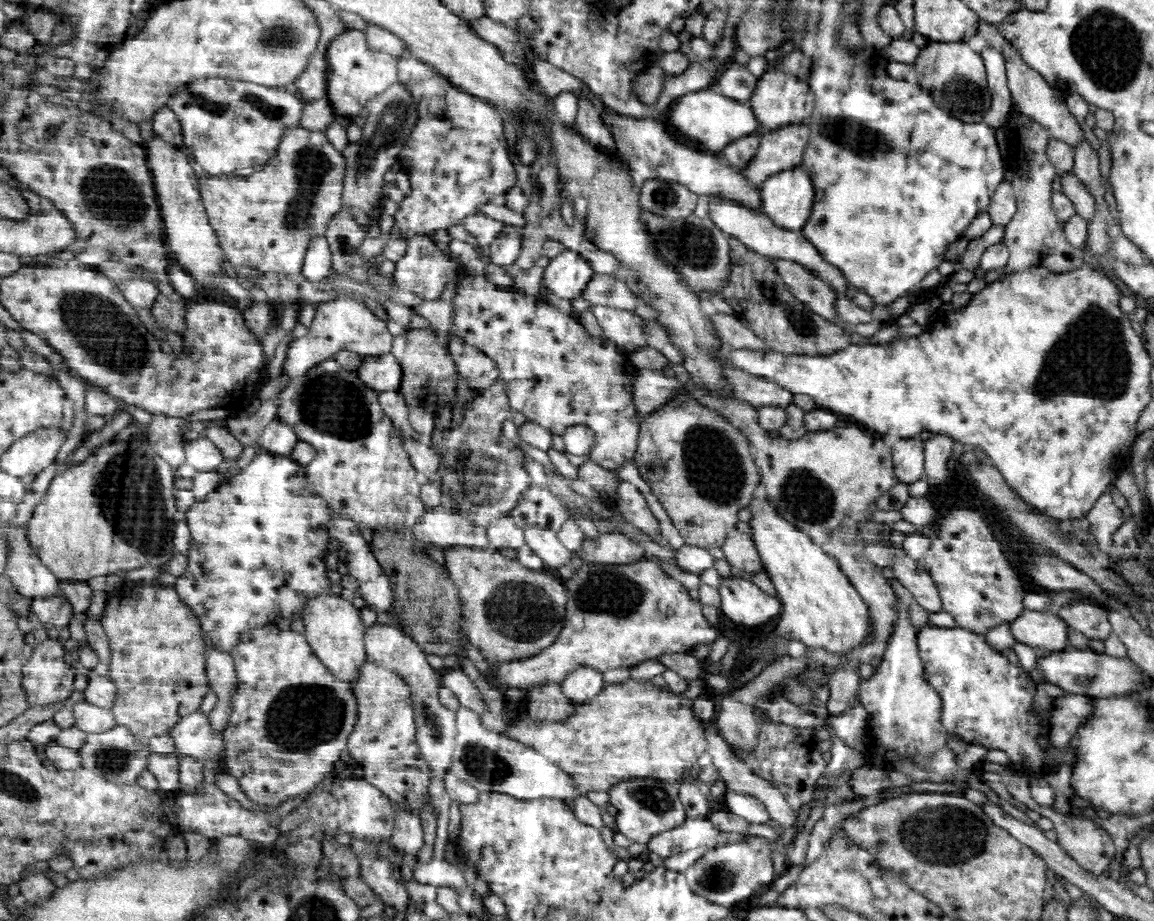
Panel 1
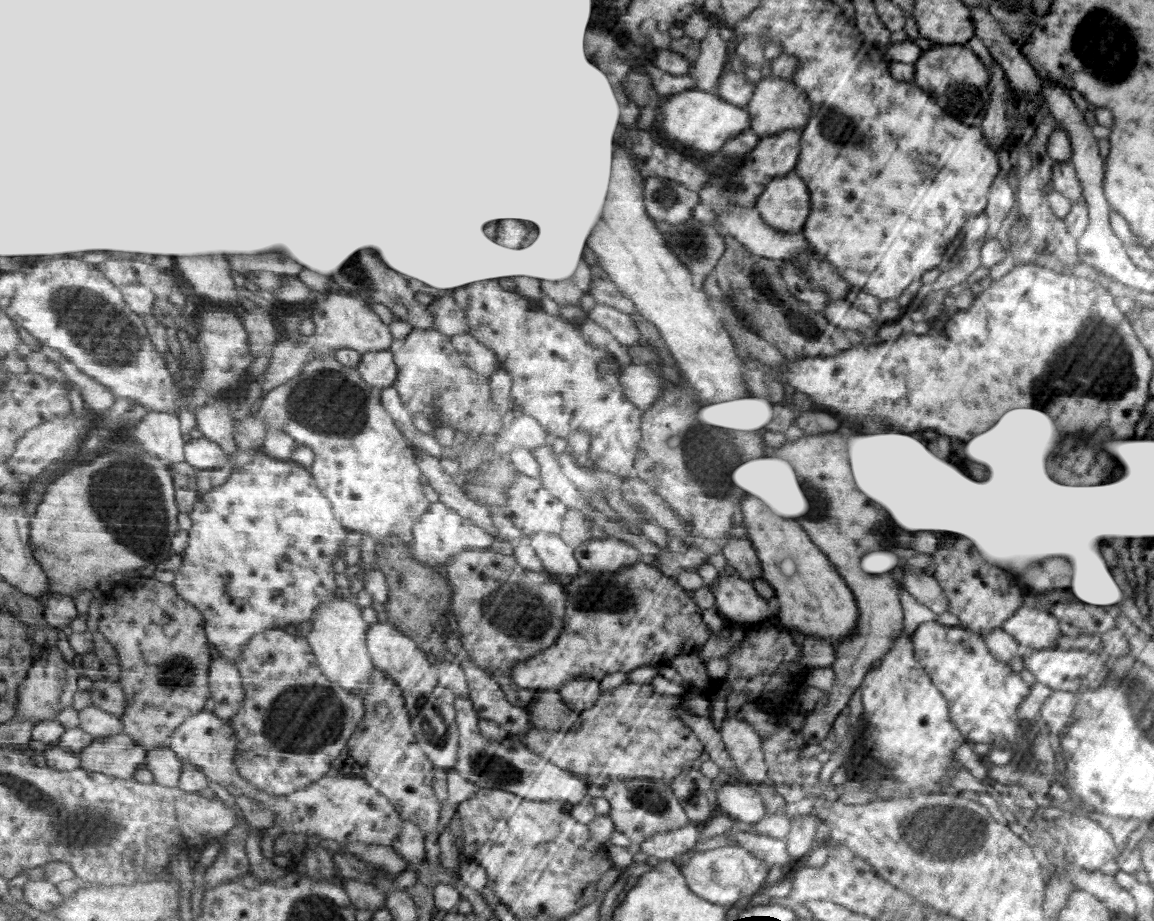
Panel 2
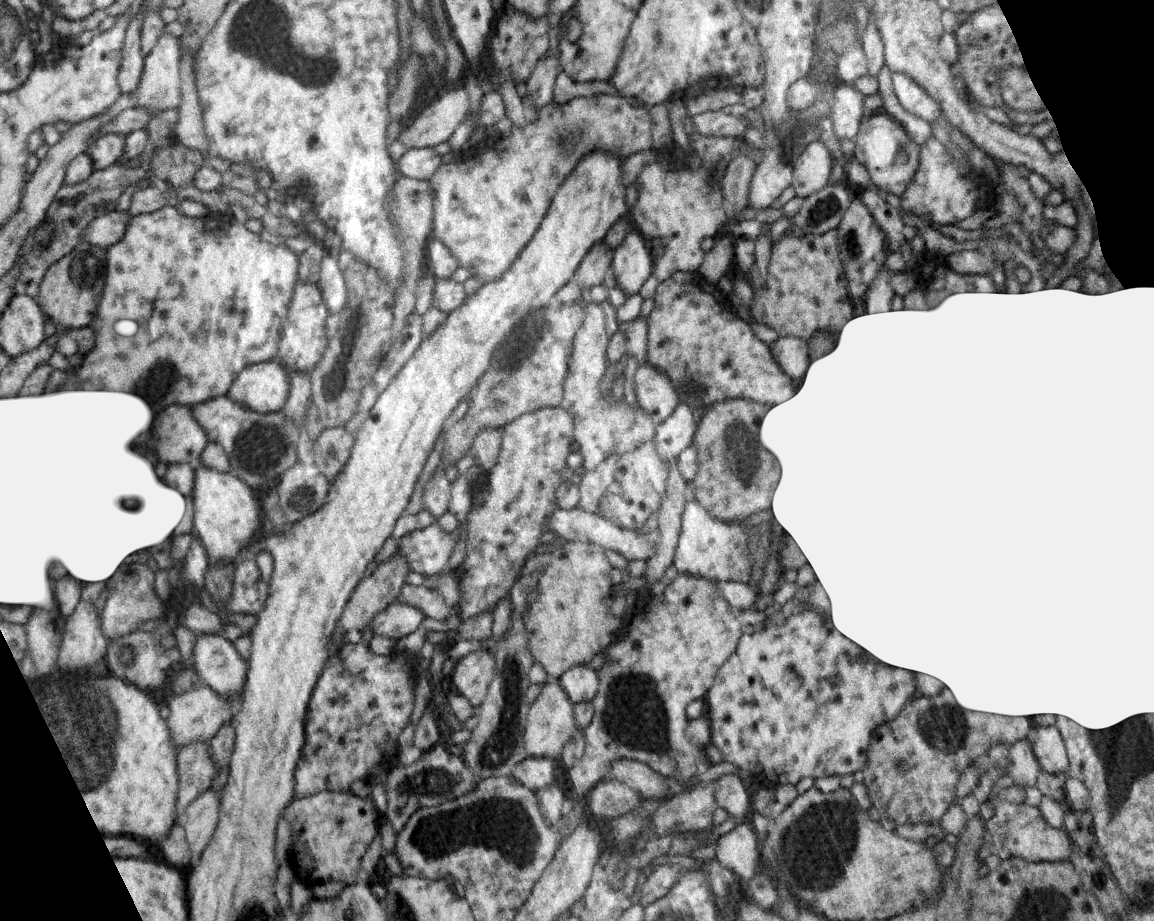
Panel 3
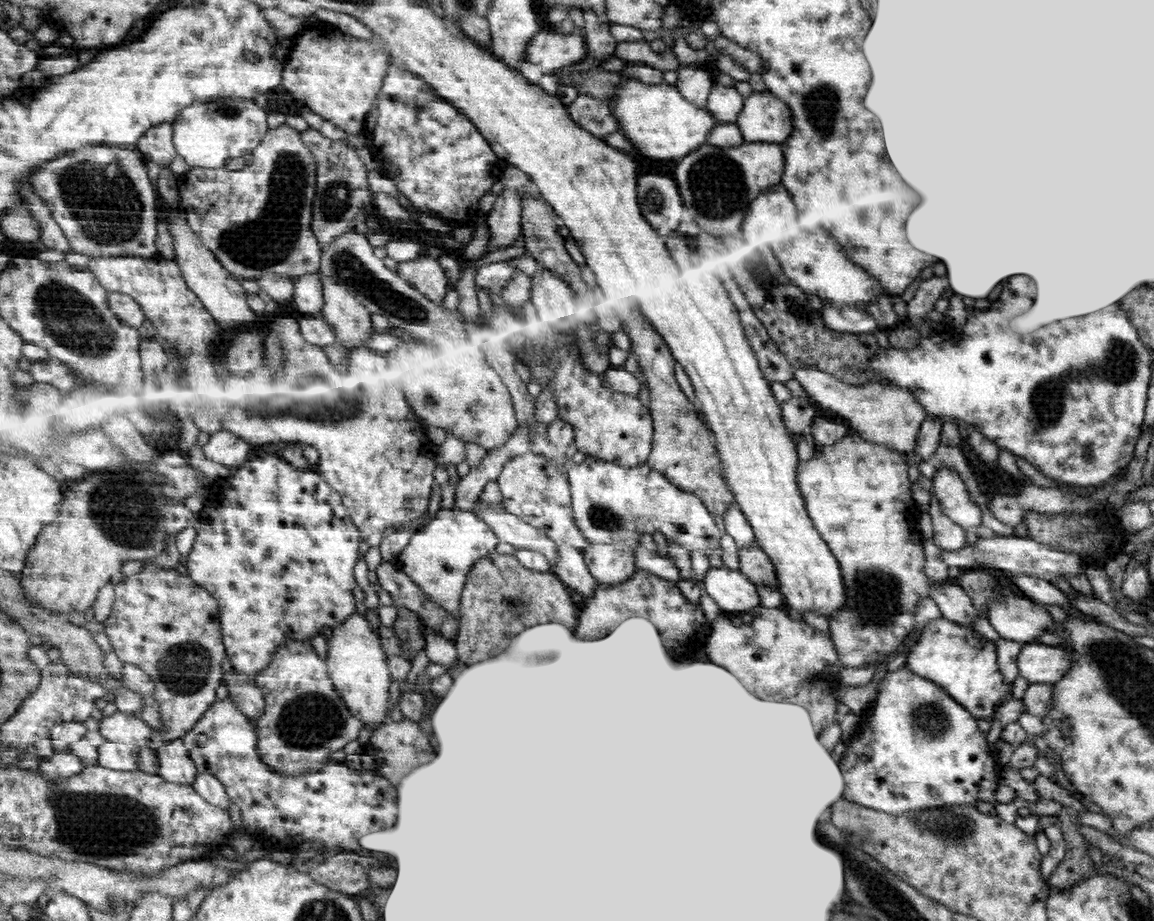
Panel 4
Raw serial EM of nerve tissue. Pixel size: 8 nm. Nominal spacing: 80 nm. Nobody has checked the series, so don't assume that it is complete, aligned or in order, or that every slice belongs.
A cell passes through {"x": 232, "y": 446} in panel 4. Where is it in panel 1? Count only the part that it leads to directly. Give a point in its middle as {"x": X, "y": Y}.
{"x": 202, "y": 454}

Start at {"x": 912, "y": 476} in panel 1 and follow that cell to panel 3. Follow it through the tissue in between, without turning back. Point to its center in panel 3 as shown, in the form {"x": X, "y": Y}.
{"x": 420, "y": 163}

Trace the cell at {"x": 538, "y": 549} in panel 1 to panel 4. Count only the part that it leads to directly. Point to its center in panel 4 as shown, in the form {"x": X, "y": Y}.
{"x": 573, "y": 570}

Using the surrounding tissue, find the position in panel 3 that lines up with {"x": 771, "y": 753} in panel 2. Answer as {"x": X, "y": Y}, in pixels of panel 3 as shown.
{"x": 754, "y": 158}

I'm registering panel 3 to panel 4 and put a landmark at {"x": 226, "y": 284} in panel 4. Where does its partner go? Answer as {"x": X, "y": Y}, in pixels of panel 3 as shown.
{"x": 567, "y": 846}

